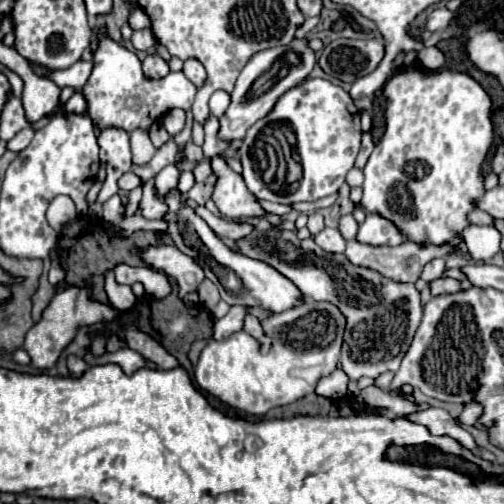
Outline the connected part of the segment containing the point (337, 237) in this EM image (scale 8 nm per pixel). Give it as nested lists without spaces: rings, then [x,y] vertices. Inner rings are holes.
[[[323,228],[323,230],[315,236],[315,242],[317,242],[325,252],[331,252],[331,254],[341,254],[341,252],[345,252],[345,240],[343,240],[341,232],[335,230],[335,228]]]

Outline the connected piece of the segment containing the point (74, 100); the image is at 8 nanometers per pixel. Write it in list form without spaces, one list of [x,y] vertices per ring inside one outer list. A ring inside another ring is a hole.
[[[75,92],[75,96],[71,96],[71,100],[67,100],[67,102],[65,102],[65,108],[67,108],[67,112],[85,114],[85,110],[87,110],[87,104],[85,104],[85,100],[83,100],[81,92]]]

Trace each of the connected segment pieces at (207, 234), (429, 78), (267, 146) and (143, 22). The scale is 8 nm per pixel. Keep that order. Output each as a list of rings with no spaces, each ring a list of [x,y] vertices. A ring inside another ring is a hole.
[[[177,188],[169,190],[167,194],[163,194],[163,202],[167,204],[167,212],[165,212],[163,220],[167,222],[167,234],[169,234],[169,238],[173,240],[173,244],[175,244],[183,254],[189,254],[189,256],[193,256],[193,258],[199,258],[199,252],[193,250],[191,246],[187,246],[187,244],[183,242],[181,232],[179,232],[179,226],[169,224],[169,216],[187,216],[189,226],[197,232],[199,240],[201,240],[203,246],[211,252],[213,260],[215,260],[217,264],[223,264],[223,266],[231,268],[231,270],[237,274],[237,278],[243,282],[243,292],[241,292],[241,294],[231,294],[231,292],[227,292],[227,290],[221,286],[221,282],[217,280],[217,276],[211,272],[211,266],[205,266],[205,276],[207,276],[211,282],[217,284],[217,288],[219,288],[219,292],[221,292],[221,298],[223,298],[227,304],[249,304],[249,306],[259,306],[259,308],[273,310],[273,312],[285,312],[285,310],[289,310],[289,308],[301,304],[301,292],[297,290],[297,286],[293,286],[293,282],[289,282],[289,278],[285,278],[283,274],[279,274],[277,270],[273,270],[273,266],[269,266],[269,264],[265,264],[265,262],[261,262],[261,260],[255,260],[255,258],[245,258],[245,254],[235,252],[235,250],[231,250],[225,242],[221,242],[221,240],[215,236],[215,232],[207,226],[207,222],[205,222],[201,216],[197,216],[191,206],[187,206],[187,202],[183,200],[183,194],[181,194]]]
[[[399,68],[383,86],[383,96],[387,100],[385,132],[363,168],[365,180],[361,186],[363,198],[359,206],[365,212],[379,214],[393,222],[407,240],[419,246],[447,244],[451,252],[457,252],[463,242],[461,230],[471,224],[467,220],[469,212],[477,206],[477,198],[485,194],[485,176],[481,166],[493,144],[491,98],[469,74],[449,68],[437,72]]]
[[[309,78],[303,86],[289,90],[279,98],[275,108],[249,128],[239,158],[243,164],[243,180],[257,198],[291,204],[291,202],[313,202],[335,194],[345,182],[347,172],[353,168],[355,156],[361,146],[361,124],[359,112],[351,96],[329,80]],[[273,124],[289,124],[297,136],[299,150],[299,174],[277,172],[279,152],[277,138],[273,138]]]
[[[137,8],[137,10],[131,12],[131,16],[129,16],[129,24],[131,24],[133,30],[143,30],[143,28],[149,28],[149,26],[151,26],[147,14],[145,14],[141,8]]]

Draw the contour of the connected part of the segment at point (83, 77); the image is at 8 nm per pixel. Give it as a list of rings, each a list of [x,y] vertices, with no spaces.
[[[79,60],[77,64],[73,64],[71,68],[65,68],[65,70],[55,70],[51,74],[47,74],[49,80],[53,80],[59,88],[65,88],[65,86],[73,86],[73,88],[83,88],[83,84],[87,82],[89,74],[93,68],[93,61]]]

